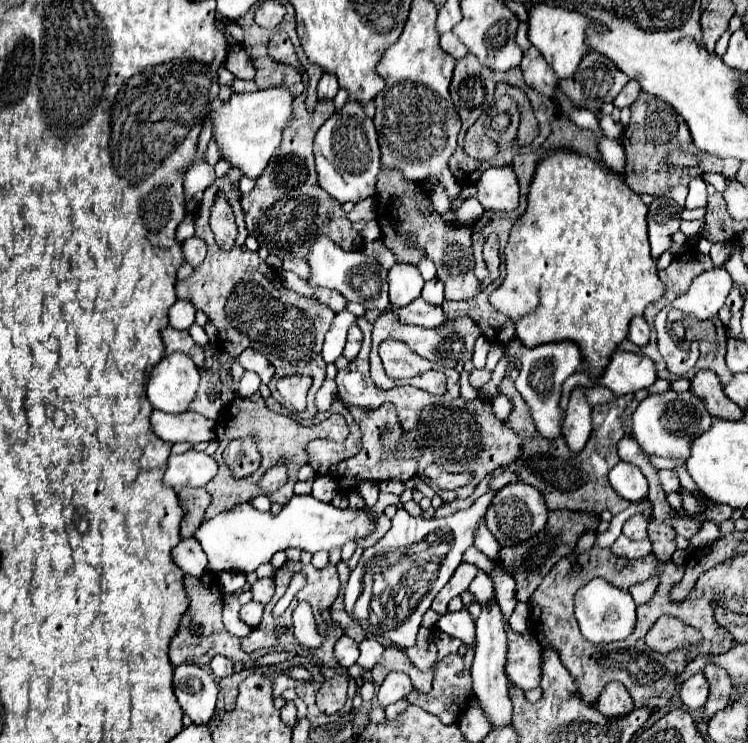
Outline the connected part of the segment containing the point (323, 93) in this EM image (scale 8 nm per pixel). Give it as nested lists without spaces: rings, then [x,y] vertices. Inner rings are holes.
[[[324,72],[322,78],[320,78],[320,84],[318,84],[318,100],[324,100],[324,98],[334,98],[336,92],[338,92],[338,78],[330,72]]]

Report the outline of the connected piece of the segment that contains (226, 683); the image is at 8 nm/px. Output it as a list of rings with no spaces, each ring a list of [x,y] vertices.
[[[243,669],[238,673],[234,673],[232,676],[228,676],[220,680],[220,688],[228,691],[224,694],[224,700],[226,700],[226,710],[232,710],[232,708],[234,708],[238,694],[238,686],[250,675],[251,671],[252,670],[250,669]]]

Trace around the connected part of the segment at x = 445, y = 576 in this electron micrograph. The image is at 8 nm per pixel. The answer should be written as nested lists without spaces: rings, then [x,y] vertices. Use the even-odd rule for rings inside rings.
[[[490,490],[482,494],[468,510],[444,518],[434,516],[432,520],[410,516],[404,508],[400,508],[392,518],[392,528],[374,546],[364,550],[356,568],[350,572],[346,584],[346,600],[344,600],[348,616],[354,618],[352,610],[358,596],[364,590],[364,582],[374,580],[374,584],[382,584],[384,580],[384,584],[388,586],[380,592],[380,596],[376,596],[382,610],[372,608],[370,616],[366,620],[358,620],[358,624],[366,632],[386,638],[398,648],[414,646],[424,612],[430,608],[434,596],[448,584],[454,570],[460,566],[462,554],[474,544],[476,528],[486,520],[486,512],[496,494],[498,490]],[[398,634],[404,638],[398,638]]]

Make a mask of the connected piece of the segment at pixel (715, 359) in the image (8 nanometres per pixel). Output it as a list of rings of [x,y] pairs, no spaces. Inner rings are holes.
[[[673,308],[668,313],[668,332],[671,331],[671,325],[679,320],[686,326],[688,336],[696,339],[700,346],[700,356],[698,362],[696,362],[696,366],[694,366],[694,372],[688,372],[686,378],[692,378],[698,370],[712,370],[712,372],[716,372],[720,376],[720,384],[726,386],[732,380],[732,372],[728,372],[728,368],[724,364],[726,342],[724,344],[718,342],[716,326],[712,324],[712,320],[701,321],[692,316],[685,316]]]

